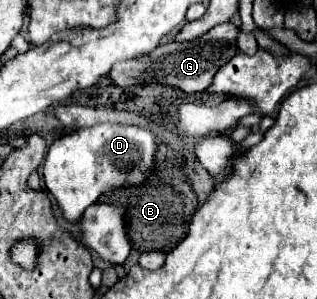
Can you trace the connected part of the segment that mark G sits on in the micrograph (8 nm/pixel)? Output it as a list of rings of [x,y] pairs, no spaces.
[[[222,23],[210,29],[206,35],[184,41],[184,43],[164,43],[158,45],[152,53],[134,57],[130,61],[122,61],[114,65],[108,73],[108,79],[118,87],[132,87],[132,85],[146,85],[146,83],[162,83],[184,93],[202,93],[212,83],[214,73],[236,55],[236,39],[238,29],[232,23]]]

